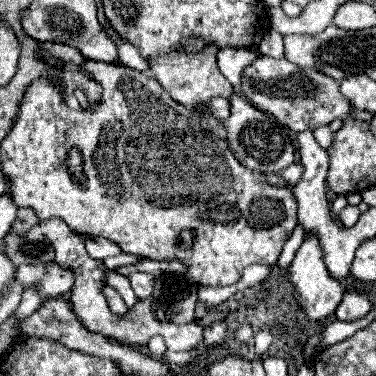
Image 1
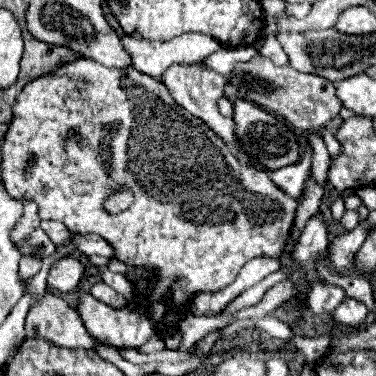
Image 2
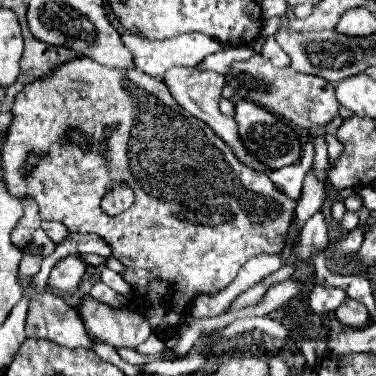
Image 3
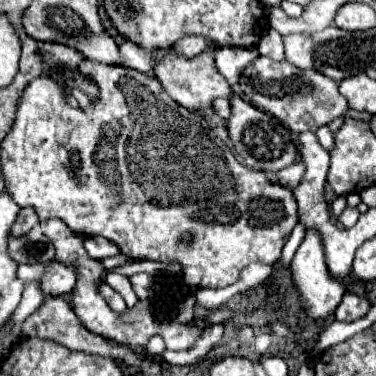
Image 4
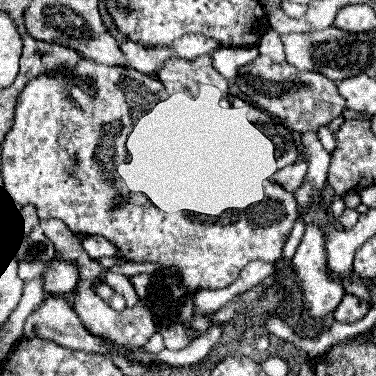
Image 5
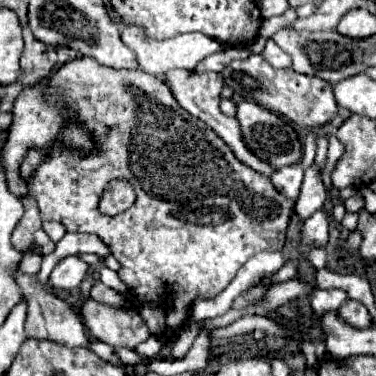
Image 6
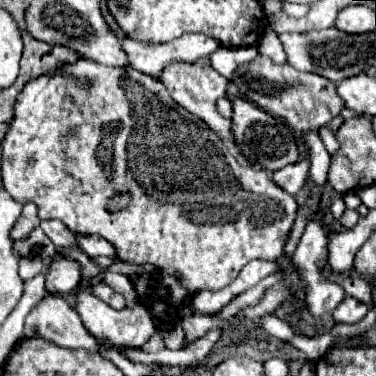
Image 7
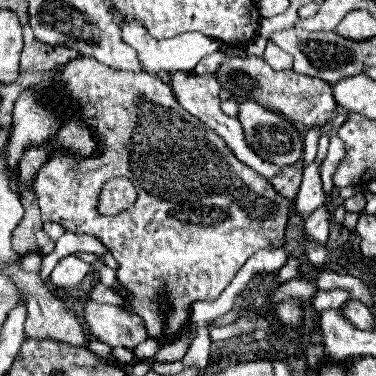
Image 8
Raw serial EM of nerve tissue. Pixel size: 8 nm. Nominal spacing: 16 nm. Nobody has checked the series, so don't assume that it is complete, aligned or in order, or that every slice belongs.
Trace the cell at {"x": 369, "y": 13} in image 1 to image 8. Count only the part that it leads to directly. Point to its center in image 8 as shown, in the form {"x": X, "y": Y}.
{"x": 357, "y": 26}

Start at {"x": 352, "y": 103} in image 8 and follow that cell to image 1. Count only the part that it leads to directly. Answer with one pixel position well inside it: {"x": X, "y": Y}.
{"x": 367, "y": 94}

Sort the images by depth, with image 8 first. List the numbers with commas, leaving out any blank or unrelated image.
8, 6, 3, 2, 7, 5, 4, 1

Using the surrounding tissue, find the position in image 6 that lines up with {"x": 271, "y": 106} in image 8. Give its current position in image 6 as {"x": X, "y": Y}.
{"x": 271, "y": 106}

